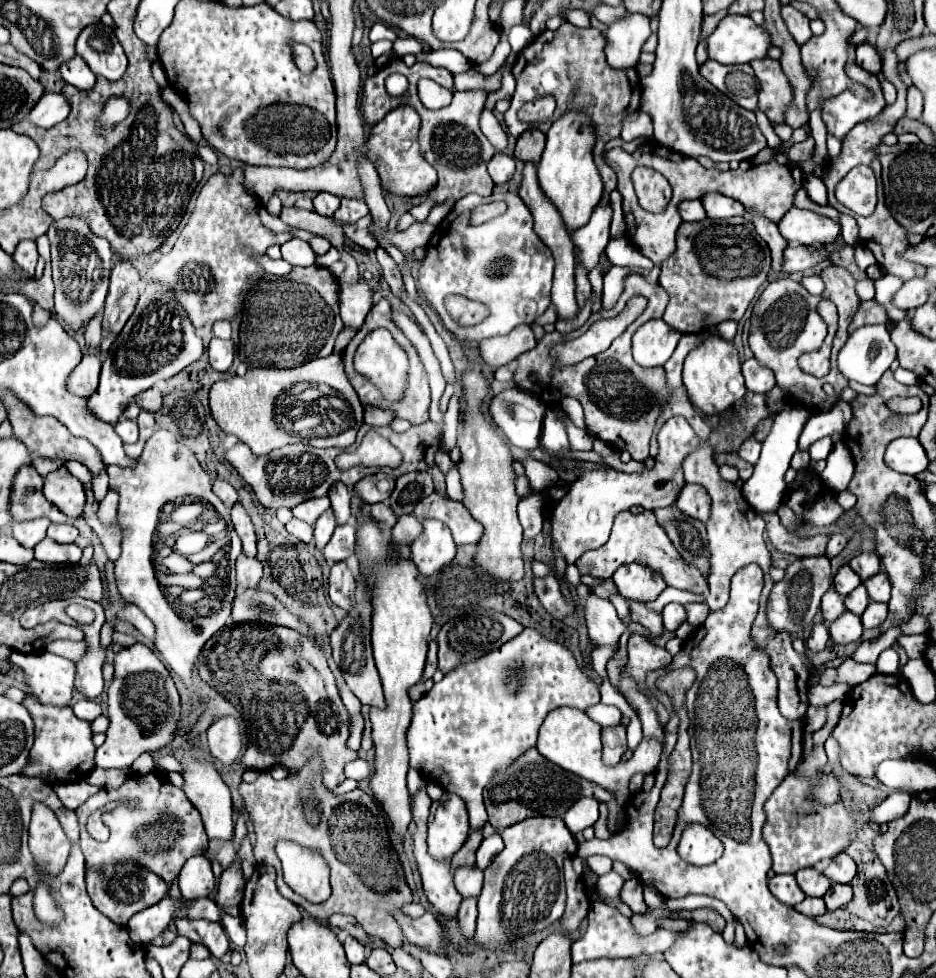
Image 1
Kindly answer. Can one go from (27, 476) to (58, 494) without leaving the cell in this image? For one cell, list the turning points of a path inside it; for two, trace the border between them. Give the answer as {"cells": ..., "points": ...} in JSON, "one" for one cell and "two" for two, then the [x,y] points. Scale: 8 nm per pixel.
{"cells":"two","points":[[44,478],[44,497],[47,497],[50,503],[56,505],[64,515],[69,516],[73,520]]}

